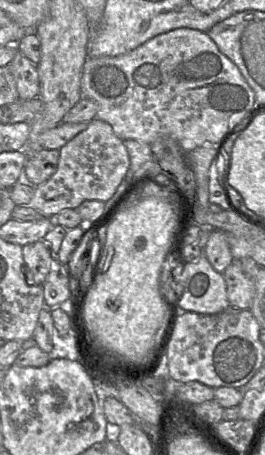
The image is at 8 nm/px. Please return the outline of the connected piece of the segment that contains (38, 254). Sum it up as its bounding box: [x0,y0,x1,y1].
[22,241,54,285]

